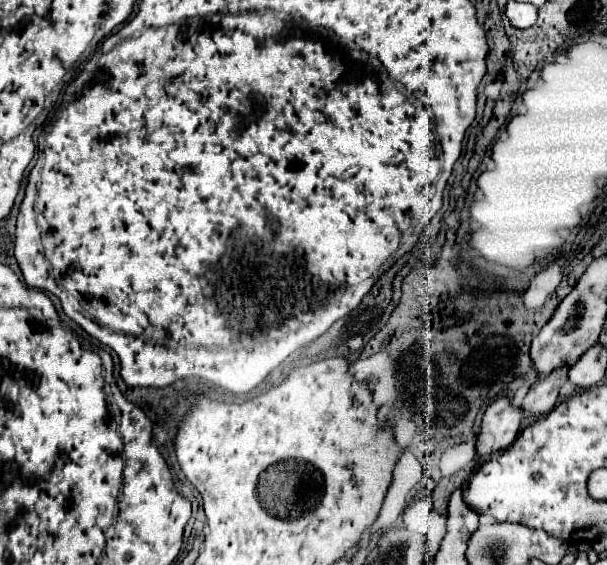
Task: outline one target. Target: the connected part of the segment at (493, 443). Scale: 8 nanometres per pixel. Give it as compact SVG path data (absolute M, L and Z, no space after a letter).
M507 397L495 399L481 421L481 429L477 435L477 457L493 455L497 451L507 449L521 427L523 411L513 407Z

